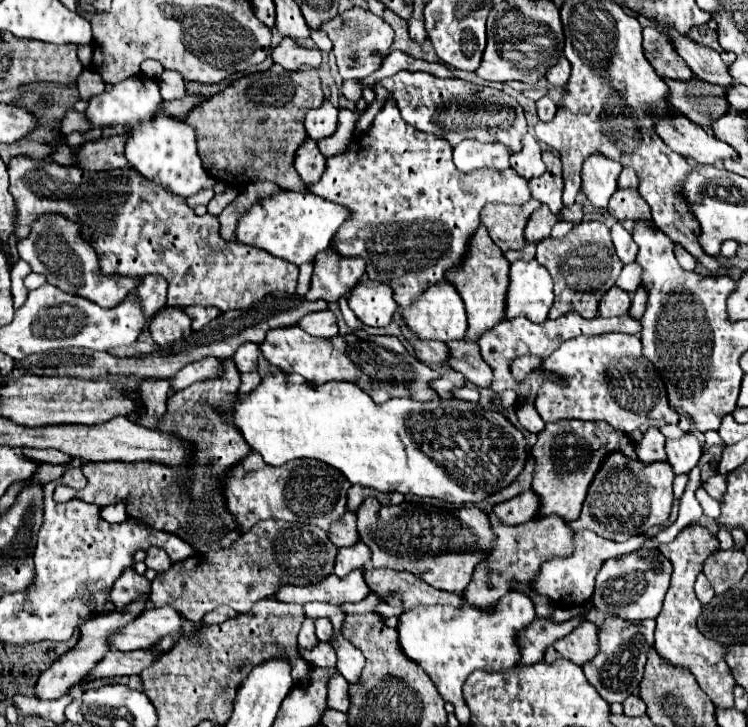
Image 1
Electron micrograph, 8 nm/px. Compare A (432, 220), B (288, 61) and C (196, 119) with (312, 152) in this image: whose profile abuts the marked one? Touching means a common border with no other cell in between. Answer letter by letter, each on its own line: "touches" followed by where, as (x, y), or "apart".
A: touches (320, 176)
B: apart
C: touches (295, 167)

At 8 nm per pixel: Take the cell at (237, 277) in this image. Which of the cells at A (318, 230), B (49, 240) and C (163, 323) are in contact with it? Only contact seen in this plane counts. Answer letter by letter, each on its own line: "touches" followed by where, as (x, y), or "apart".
A: touches (267, 251)
B: touches (84, 239)
C: touches (173, 306)

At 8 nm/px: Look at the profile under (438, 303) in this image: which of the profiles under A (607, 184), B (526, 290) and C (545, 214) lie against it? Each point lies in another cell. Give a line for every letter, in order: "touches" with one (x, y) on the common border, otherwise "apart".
A: apart
B: apart
C: apart

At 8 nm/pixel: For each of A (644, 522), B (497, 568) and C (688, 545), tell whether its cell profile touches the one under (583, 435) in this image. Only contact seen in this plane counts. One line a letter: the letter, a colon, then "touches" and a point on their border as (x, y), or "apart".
A: touches (594, 476)
B: touches (551, 514)
C: apart

